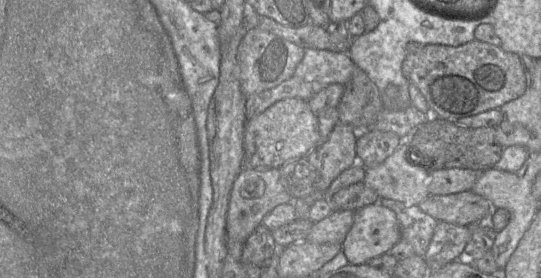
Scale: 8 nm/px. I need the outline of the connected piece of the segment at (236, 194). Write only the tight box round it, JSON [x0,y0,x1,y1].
[227,165,292,243]

